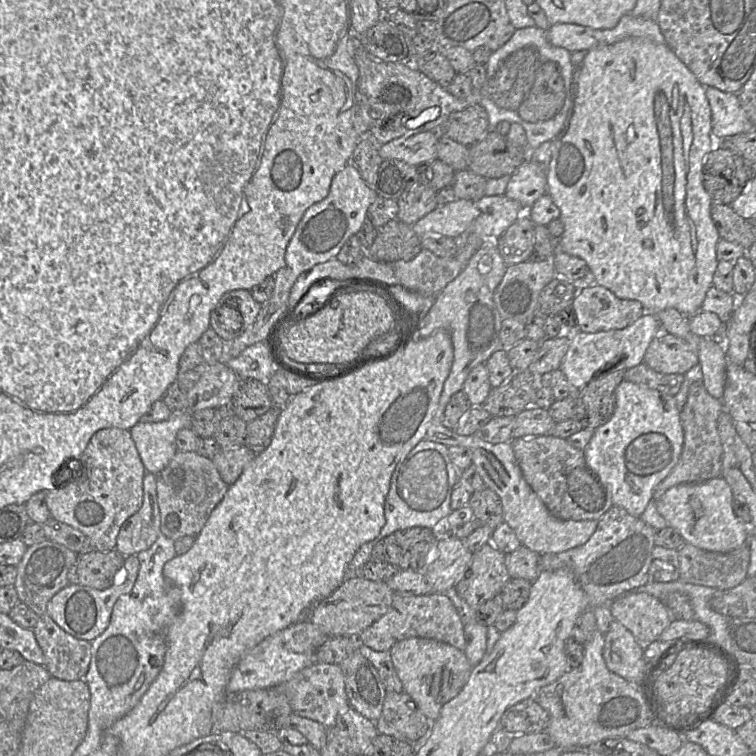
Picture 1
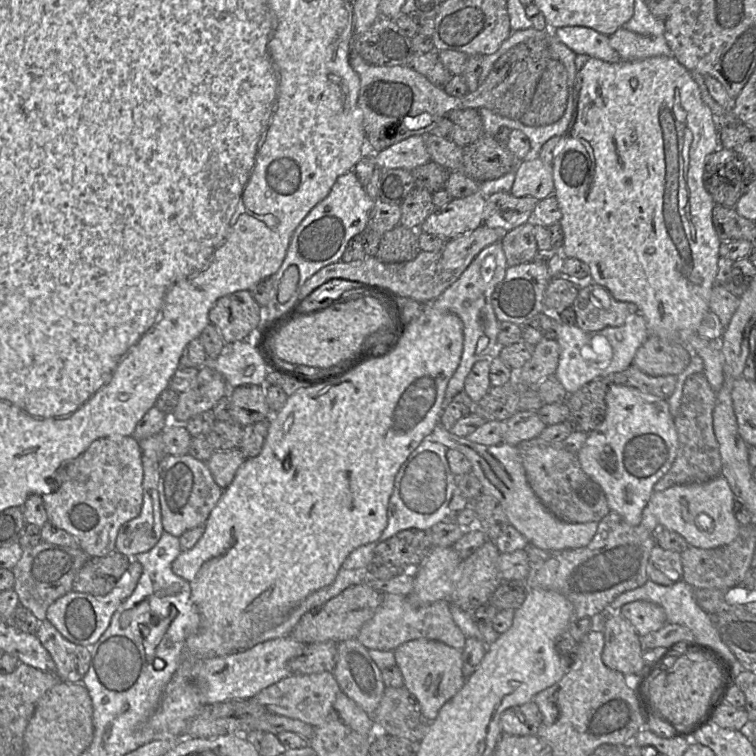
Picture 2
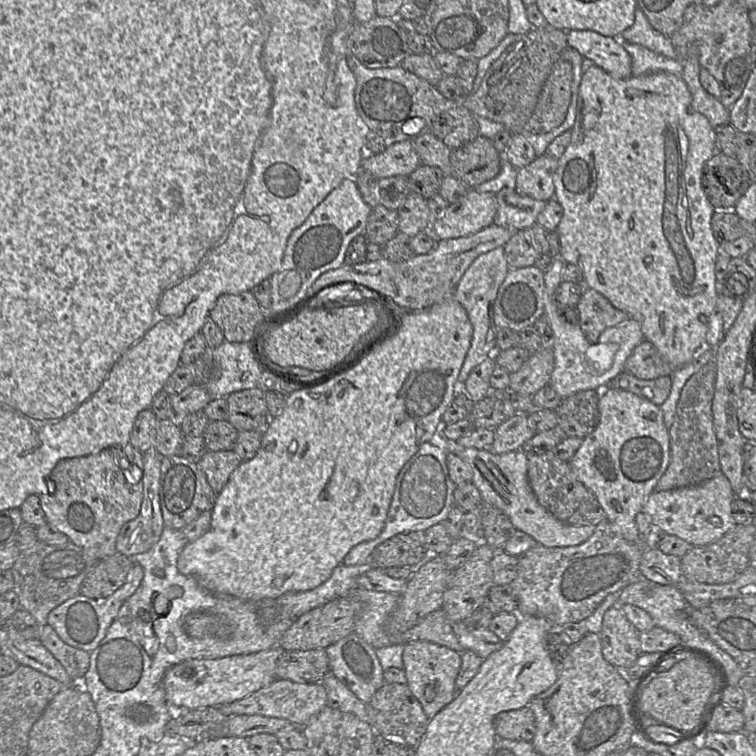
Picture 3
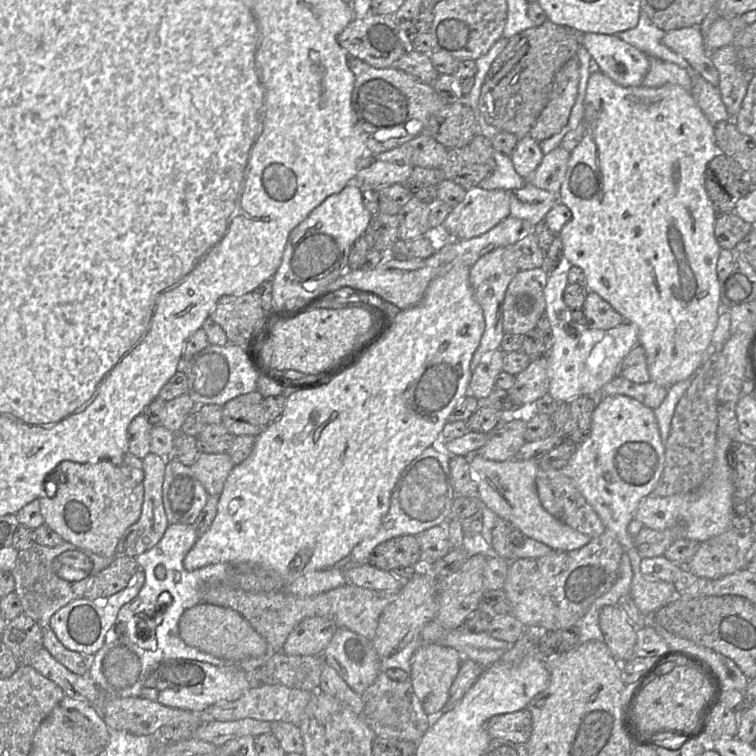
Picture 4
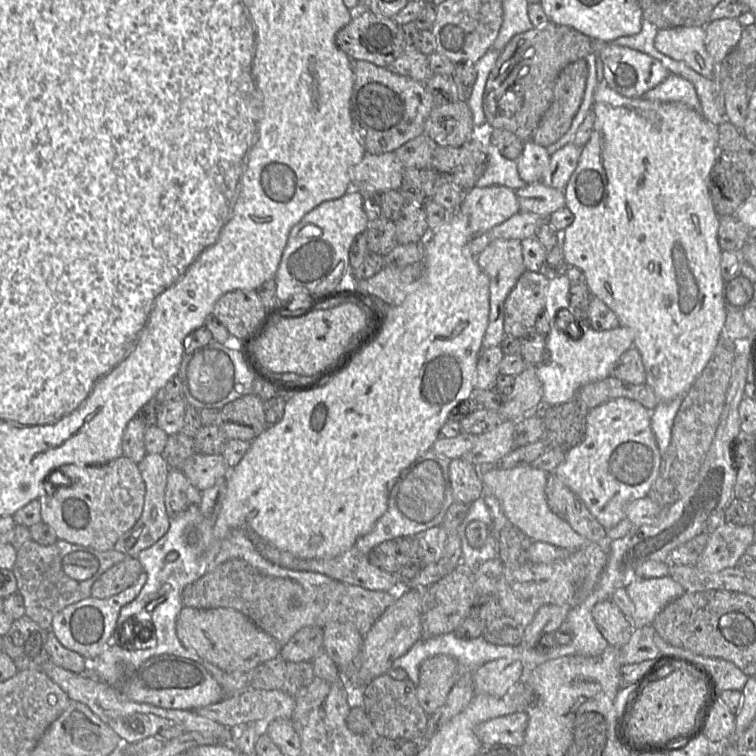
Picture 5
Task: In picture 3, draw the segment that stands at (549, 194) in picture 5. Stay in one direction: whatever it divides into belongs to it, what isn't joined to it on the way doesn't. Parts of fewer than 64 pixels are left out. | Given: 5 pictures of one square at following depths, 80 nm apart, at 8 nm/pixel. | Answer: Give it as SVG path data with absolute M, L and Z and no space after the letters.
M502 189L496 198L498 208L493 224L511 231L532 228L547 202L522 196L515 189Z

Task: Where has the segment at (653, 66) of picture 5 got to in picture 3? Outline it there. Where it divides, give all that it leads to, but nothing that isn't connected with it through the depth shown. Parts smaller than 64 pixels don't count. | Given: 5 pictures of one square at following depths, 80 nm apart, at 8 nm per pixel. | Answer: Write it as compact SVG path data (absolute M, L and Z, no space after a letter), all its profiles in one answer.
M570 30L567 33L568 46L576 49L583 57L591 59L595 65L616 79L632 76L632 60L624 49L622 41L616 37L602 35L591 30Z

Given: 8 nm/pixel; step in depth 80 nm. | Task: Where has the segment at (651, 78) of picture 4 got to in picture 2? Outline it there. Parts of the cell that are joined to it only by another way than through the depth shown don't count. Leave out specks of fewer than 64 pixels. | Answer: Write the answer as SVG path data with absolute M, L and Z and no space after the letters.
M621 27L608 38L610 46L624 61L635 61L653 56L673 56L664 36L643 36Z

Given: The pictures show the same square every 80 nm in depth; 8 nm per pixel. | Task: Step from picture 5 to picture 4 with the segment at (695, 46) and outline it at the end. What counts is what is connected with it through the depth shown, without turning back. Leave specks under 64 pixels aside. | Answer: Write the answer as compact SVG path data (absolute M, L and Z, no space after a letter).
M700 27L675 29L664 33L662 43L683 57L708 83L719 84L719 74L704 45Z

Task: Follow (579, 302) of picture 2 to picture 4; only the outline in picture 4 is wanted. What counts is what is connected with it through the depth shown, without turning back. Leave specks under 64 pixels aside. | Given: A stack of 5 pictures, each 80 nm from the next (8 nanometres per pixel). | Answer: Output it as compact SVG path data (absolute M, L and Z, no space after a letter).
M588 292L582 311L589 329L608 330L622 324L623 317L595 292Z

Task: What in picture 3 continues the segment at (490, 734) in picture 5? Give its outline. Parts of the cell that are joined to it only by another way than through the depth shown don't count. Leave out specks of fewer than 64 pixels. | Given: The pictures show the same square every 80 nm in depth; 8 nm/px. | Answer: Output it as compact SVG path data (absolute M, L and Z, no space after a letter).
M529 706L500 712L494 719L497 738L530 741L536 732L535 715Z

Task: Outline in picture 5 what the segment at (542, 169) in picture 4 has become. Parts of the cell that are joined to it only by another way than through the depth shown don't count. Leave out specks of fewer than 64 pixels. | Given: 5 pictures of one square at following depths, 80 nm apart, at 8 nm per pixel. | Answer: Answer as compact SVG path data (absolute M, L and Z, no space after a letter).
M569 142L553 153L541 183L563 191L578 164L581 152L582 147Z

